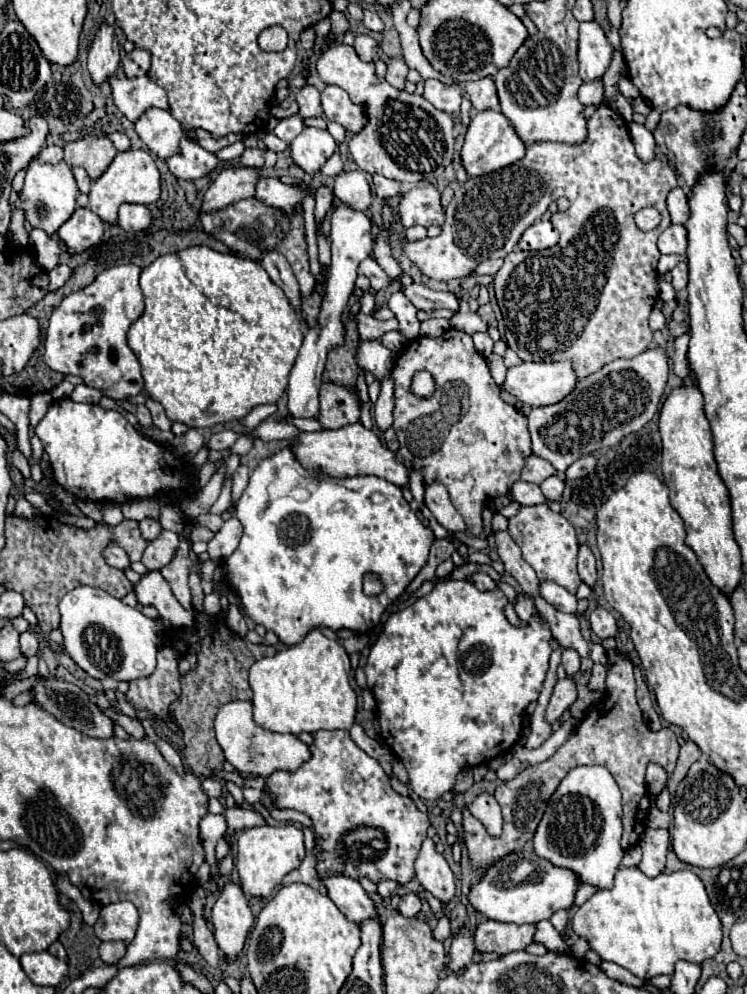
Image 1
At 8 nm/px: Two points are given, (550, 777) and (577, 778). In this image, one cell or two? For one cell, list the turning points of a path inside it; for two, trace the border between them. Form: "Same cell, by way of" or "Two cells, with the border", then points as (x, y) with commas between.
Two cells, with the border (531, 843), (539, 822), (544, 816), (547, 800), (550, 800), (560, 781), (574, 767), (601, 765), (610, 771), (621, 791), (623, 805), (621, 845)

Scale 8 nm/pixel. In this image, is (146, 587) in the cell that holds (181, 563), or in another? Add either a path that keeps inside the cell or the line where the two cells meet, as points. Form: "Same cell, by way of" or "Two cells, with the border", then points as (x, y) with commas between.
Two cells, with the border (160, 570), (164, 579), (170, 584), (176, 599), (187, 610), (193, 610)

